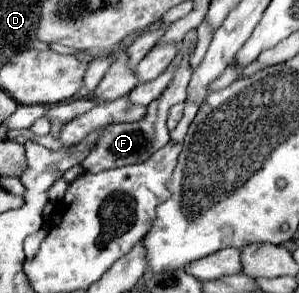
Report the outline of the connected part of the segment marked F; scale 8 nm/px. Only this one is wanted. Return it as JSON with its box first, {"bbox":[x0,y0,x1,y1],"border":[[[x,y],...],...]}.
{"bbox":[83,31,197,173],"border":[[[189,31],[183,39],[185,45],[189,45],[187,49],[187,55],[183,57],[183,61],[177,65],[175,73],[173,73],[173,81],[167,85],[167,91],[163,91],[163,95],[159,99],[155,99],[155,103],[147,105],[147,115],[141,119],[141,121],[135,121],[135,123],[111,123],[107,125],[95,147],[91,149],[91,153],[83,159],[83,169],[89,171],[89,173],[99,173],[99,171],[105,171],[105,169],[113,169],[113,167],[123,167],[123,165],[135,165],[135,163],[143,163],[145,159],[149,159],[155,151],[159,151],[161,147],[165,147],[169,143],[169,129],[167,129],[167,113],[169,113],[169,107],[173,107],[175,103],[183,103],[187,99],[187,83],[191,79],[191,55],[195,51],[195,41],[197,41],[197,33],[195,31]]]}

